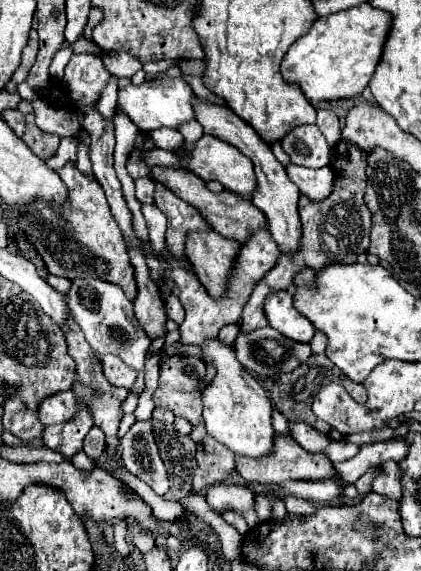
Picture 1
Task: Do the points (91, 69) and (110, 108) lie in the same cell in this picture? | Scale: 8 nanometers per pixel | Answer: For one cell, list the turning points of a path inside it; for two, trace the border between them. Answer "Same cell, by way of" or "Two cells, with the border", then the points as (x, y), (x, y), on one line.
Two cells, with the border (96, 104), (112, 76)

